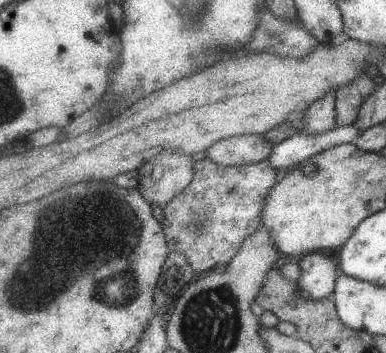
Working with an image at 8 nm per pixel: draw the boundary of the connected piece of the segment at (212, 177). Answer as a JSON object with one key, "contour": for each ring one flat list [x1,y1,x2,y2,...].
{"contour":[[207,156,196,161,194,168,196,172,192,182,163,212,164,230,171,252,182,252,199,277,207,274,216,264,230,265,232,258,242,250,242,244,245,244,256,230,261,230,261,213,270,190,278,183,278,169,268,158,254,164,224,166,216,164]]}

